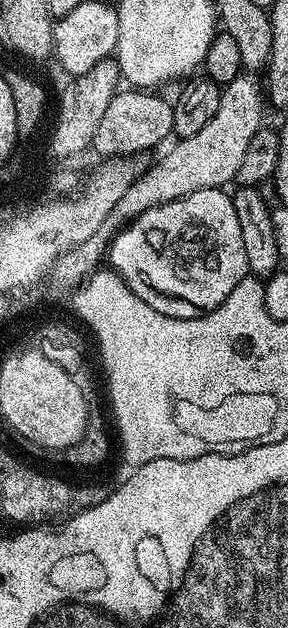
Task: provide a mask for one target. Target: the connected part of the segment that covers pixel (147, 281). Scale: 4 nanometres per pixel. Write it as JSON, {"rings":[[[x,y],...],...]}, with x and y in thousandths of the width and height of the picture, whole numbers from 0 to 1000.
{"rings":[[[760,298],[688,301],[628,317],[521,331],[472,349],[431,357],[392,373],[368,401],[385,430],[399,432],[431,451],[521,492],[576,498],[576,505],[667,508],[684,498],[736,495],[799,467],[813,454],[861,436],[854,395],[840,392],[840,365],[826,360],[826,339],[813,339],[802,309]]]}

